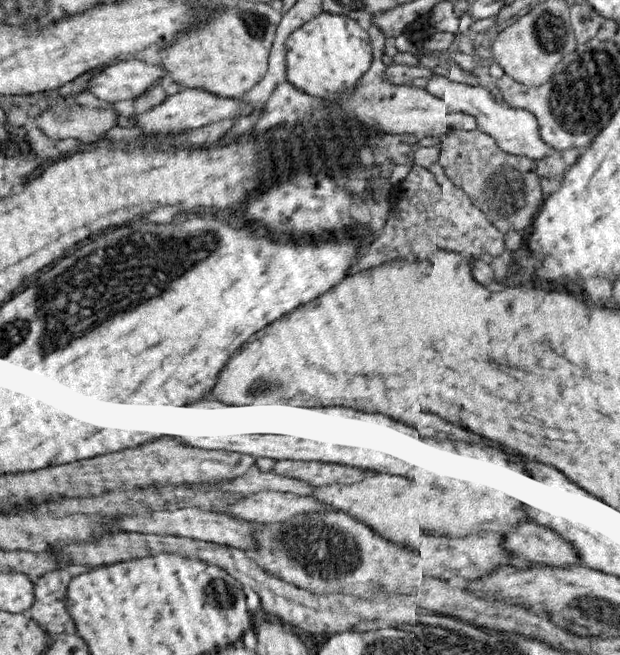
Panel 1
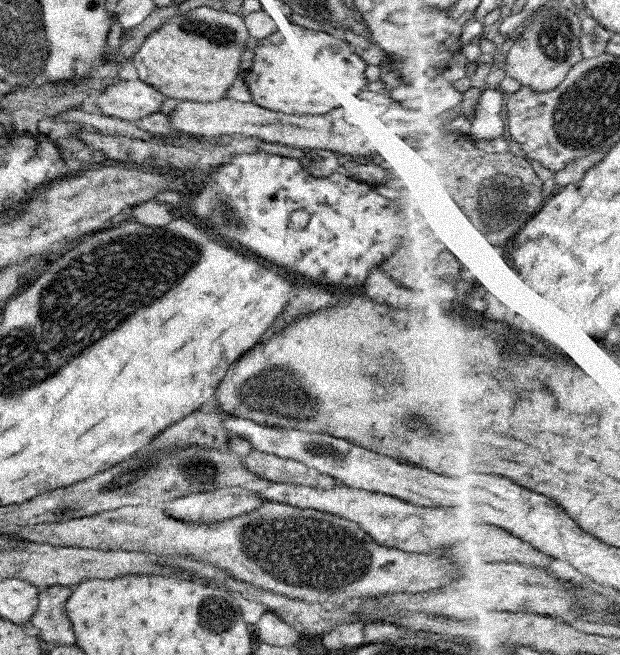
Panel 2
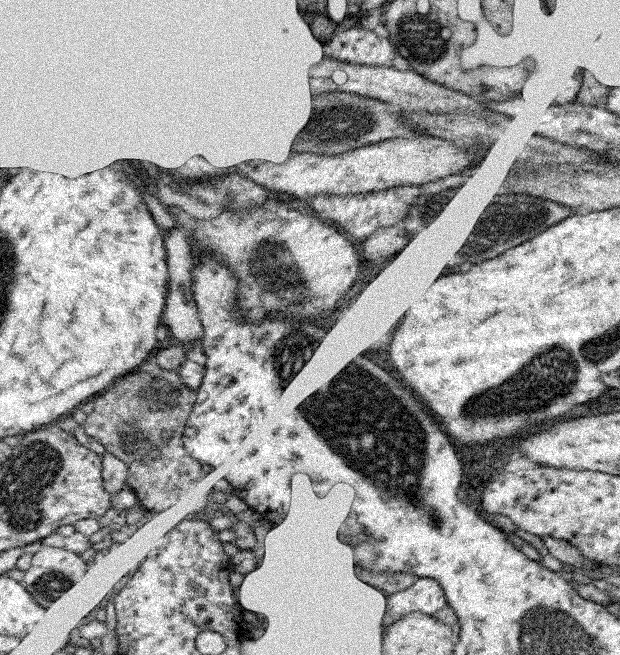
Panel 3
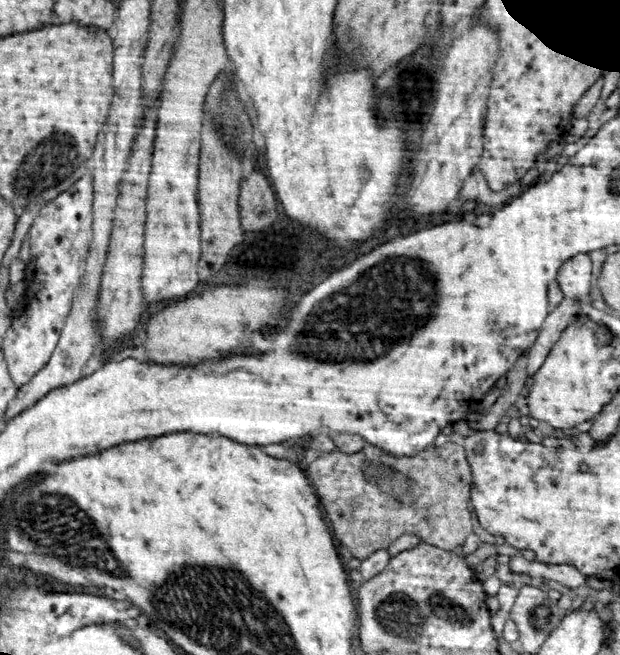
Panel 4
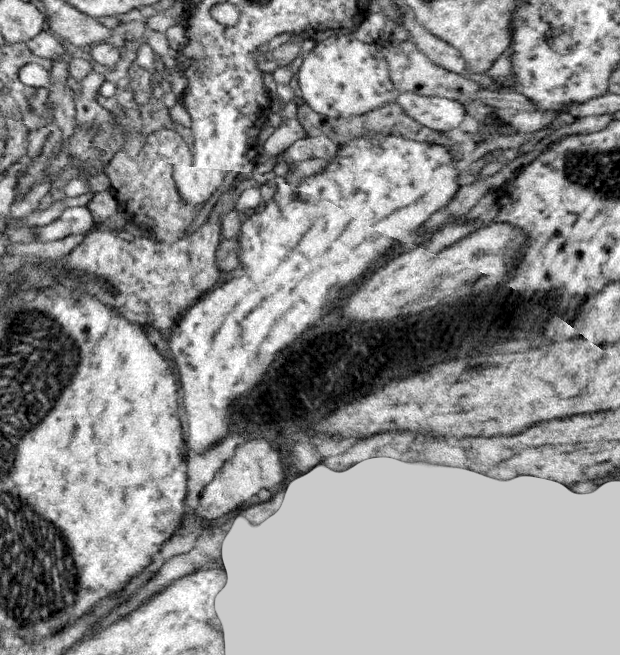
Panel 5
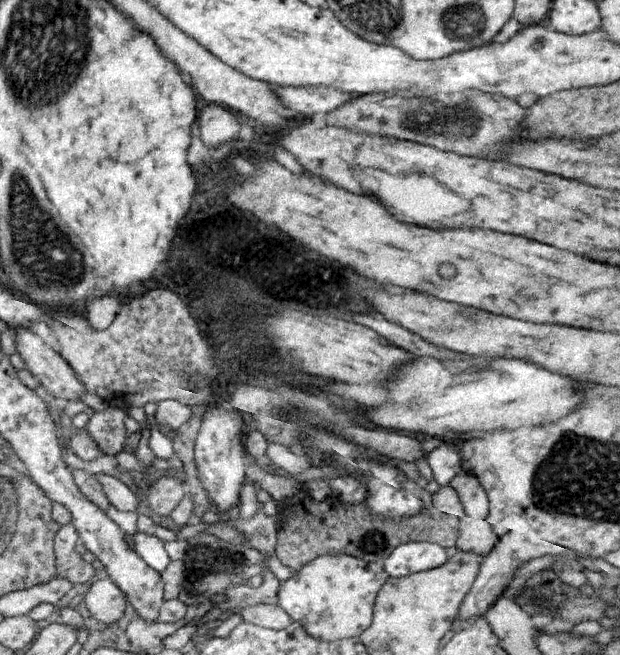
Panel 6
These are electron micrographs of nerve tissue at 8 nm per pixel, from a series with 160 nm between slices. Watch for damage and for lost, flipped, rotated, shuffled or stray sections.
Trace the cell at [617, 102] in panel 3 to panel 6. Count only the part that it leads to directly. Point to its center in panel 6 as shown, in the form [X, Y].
[570, 13]

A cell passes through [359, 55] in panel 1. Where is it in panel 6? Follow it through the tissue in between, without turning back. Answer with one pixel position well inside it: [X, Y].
[331, 598]

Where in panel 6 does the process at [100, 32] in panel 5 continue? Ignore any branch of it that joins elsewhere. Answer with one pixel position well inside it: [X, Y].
[52, 645]

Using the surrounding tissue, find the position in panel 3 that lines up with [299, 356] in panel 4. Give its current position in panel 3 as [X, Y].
[273, 323]

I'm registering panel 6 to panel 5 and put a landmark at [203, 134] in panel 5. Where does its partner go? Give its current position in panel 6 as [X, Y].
[193, 525]

